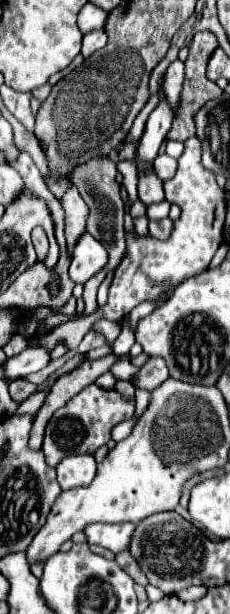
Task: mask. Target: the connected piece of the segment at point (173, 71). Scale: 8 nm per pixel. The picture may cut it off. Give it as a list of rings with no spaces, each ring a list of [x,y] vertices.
[[[173,61],[165,73],[165,83],[163,83],[163,89],[165,89],[165,95],[173,107],[173,111],[177,109],[177,103],[179,103],[179,93],[181,93],[181,85],[183,85],[183,75],[185,75],[185,65],[183,61]]]

